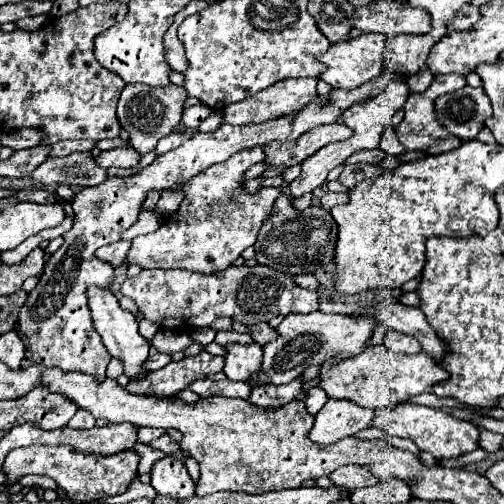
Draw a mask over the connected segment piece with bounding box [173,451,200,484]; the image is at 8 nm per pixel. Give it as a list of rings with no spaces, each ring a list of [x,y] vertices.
[[[180,451],[173,454],[175,457],[183,458],[184,464],[188,469],[188,473],[192,478],[193,482],[196,484],[200,477],[199,465],[194,458],[185,457]]]

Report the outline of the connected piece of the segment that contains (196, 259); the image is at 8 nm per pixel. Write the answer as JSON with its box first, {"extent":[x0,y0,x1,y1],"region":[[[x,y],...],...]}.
{"extent":[128,147,280,275],"region":[[[256,147],[250,151],[240,151],[240,153],[232,155],[228,161],[212,165],[212,167],[204,169],[204,173],[192,177],[192,181],[188,181],[188,185],[184,185],[184,189],[182,189],[186,193],[186,199],[180,203],[178,211],[172,217],[168,217],[168,221],[164,221],[158,227],[158,231],[140,235],[132,241],[132,247],[128,251],[128,265],[140,265],[142,269],[158,269],[158,267],[160,269],[186,269],[186,271],[198,271],[204,275],[218,273],[218,271],[230,267],[244,249],[254,245],[264,219],[268,217],[268,213],[272,213],[272,205],[274,205],[276,197],[280,195],[280,189],[276,189],[276,187],[260,189],[256,195],[248,195],[242,191],[240,177],[244,175],[246,169],[250,169],[252,165],[256,165],[260,161],[264,161],[264,149]]]}

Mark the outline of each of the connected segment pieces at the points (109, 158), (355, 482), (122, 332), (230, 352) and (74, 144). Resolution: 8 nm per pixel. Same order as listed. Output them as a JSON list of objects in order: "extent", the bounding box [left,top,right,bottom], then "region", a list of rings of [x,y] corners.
[{"extent":[96,145,140,169],"region":[[[122,145],[118,149],[112,151],[102,151],[96,157],[96,163],[100,167],[124,167],[124,169],[132,169],[140,163],[140,153],[136,153],[136,149],[132,149],[130,145]]]},{"extent":[329,467,376,490],"region":[[[340,467],[329,475],[329,479],[336,486],[344,486],[350,490],[362,487],[370,487],[376,485],[376,477],[372,473],[368,473],[368,469],[360,469],[360,467]]]},{"extent":[88,289,148,379],"region":[[[88,289],[88,299],[90,299],[90,315],[92,315],[92,325],[102,337],[104,347],[108,349],[110,357],[120,359],[124,365],[124,375],[128,379],[142,379],[146,375],[146,369],[142,367],[144,361],[148,359],[148,341],[138,333],[138,321],[132,313],[120,309],[118,299],[112,295],[108,289]]]},{"extent":[222,343,262,381],"region":[[[228,343],[224,345],[226,355],[224,355],[224,369],[222,373],[230,381],[244,381],[252,369],[260,369],[262,361],[262,347],[258,343]]]},{"extent":[50,141,96,157],"region":[[[58,141],[50,147],[50,157],[66,157],[74,151],[92,151],[96,141]]]}]

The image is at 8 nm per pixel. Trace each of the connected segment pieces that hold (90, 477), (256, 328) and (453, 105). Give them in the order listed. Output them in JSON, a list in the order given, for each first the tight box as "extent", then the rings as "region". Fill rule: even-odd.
[{"extent":[4,445,140,501],"region":[[[32,445],[32,447],[22,447],[14,449],[8,453],[4,461],[4,475],[6,475],[6,487],[18,483],[20,477],[24,475],[46,475],[56,481],[60,489],[66,491],[70,501],[94,501],[102,497],[110,497],[116,493],[124,493],[130,483],[136,479],[140,455],[136,449],[116,453],[116,455],[94,455],[94,453],[84,453],[78,451],[70,445]]]},{"extent":[248,323,276,345],"region":[[[254,323],[248,325],[248,333],[254,341],[258,341],[260,345],[264,345],[264,341],[272,341],[272,337],[276,337],[276,331],[268,327],[268,323]]]},{"extent":[436,85,492,141],"region":[[[470,85],[436,99],[438,121],[462,141],[470,141],[484,127],[484,121],[492,115],[490,101],[484,89],[472,89]]]}]

